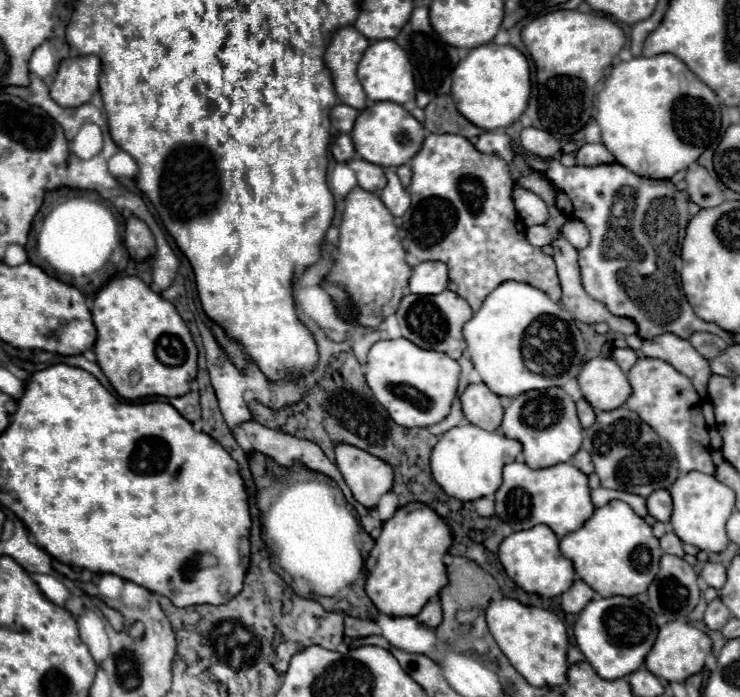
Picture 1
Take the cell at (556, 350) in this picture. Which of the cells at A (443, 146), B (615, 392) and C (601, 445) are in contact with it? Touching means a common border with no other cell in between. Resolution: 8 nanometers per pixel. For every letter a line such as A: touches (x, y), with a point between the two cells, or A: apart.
A: touches (521, 282)
B: touches (580, 370)
C: apart

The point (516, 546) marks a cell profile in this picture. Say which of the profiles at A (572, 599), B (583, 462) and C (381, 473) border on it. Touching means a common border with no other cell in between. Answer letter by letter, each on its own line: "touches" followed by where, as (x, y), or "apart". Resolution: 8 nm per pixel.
A: touches (569, 587)
B: apart
C: apart

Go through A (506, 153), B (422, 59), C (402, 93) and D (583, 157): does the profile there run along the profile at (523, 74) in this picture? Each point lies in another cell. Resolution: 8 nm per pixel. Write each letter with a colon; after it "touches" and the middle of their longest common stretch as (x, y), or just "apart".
A: touches (493, 130)
B: touches (454, 70)
C: apart
D: apart

